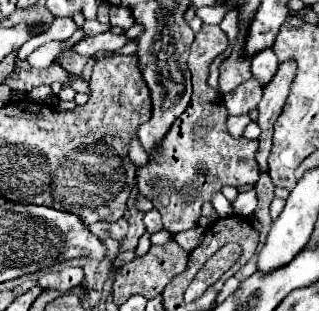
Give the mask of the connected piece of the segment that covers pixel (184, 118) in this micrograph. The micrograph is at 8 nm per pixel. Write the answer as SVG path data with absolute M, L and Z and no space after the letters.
M202 26L194 38L188 60L194 86L190 104L186 112L182 112L182 116L178 116L178 120L170 126L166 140L162 140L162 148L148 158L146 166L136 166L138 192L154 204L162 216L164 230L170 234L194 228L196 218L200 216L200 206L210 202L212 194L220 192L222 186L238 188L258 182L258 164L254 160L258 140L232 138L228 134L228 110L222 94L208 86L208 68L214 58L226 50L226 46L228 38L218 26Z

